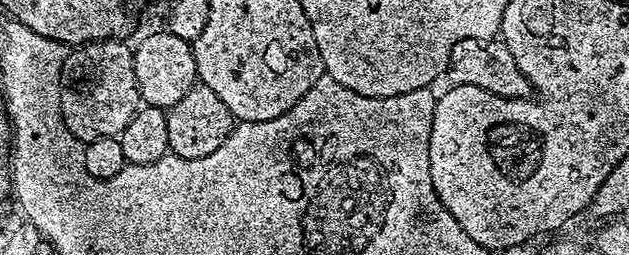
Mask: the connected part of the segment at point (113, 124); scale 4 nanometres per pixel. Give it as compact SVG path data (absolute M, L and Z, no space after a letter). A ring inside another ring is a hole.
M94 40L90 44L73 47L65 55L64 68L60 71L60 113L64 119L66 130L76 140L87 142L106 138L119 137L120 131L130 122L141 103L140 91L134 78L134 64L132 62L132 48L127 43L115 40Z

